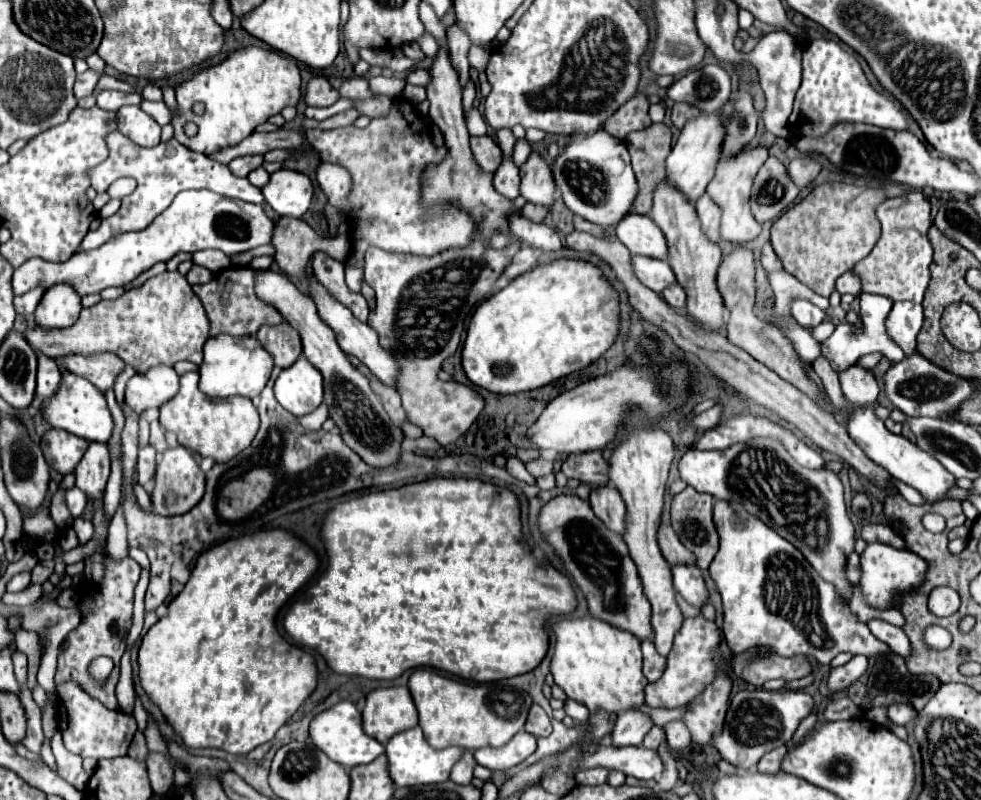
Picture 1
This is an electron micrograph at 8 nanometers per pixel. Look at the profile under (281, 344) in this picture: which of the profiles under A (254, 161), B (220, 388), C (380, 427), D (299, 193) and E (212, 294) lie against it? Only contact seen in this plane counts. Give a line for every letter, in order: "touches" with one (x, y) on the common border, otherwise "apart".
A: apart
B: touches (265, 349)
C: touches (298, 334)
D: apart
E: touches (268, 324)

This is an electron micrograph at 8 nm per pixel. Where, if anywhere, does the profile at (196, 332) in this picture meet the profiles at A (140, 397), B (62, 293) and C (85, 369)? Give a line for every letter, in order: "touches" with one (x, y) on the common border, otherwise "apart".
A: touches (155, 366)
B: touches (61, 327)
C: touches (95, 352)

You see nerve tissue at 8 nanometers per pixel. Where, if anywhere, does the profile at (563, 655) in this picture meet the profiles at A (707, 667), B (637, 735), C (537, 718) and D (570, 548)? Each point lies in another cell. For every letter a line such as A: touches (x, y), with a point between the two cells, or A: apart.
A: touches (643, 692)
B: touches (625, 710)
C: apart
D: touches (615, 626)

